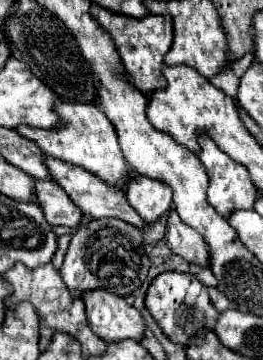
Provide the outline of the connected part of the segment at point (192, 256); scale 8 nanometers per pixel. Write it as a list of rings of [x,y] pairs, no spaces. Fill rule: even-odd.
[[[176,211],[170,213],[168,221],[168,231],[166,231],[166,243],[170,245],[174,255],[180,255],[188,263],[200,265],[200,267],[210,267],[210,247],[204,243],[202,235],[182,223]]]

